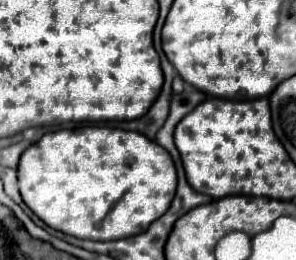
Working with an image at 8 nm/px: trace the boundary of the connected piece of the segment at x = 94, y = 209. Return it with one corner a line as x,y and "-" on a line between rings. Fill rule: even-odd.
99,125
47,132
21,154
17,178
23,202
39,220
53,230
87,240
117,240
141,234
153,218
161,218
161,214
165,214
173,200
173,186
177,186
175,166
165,148
139,132

